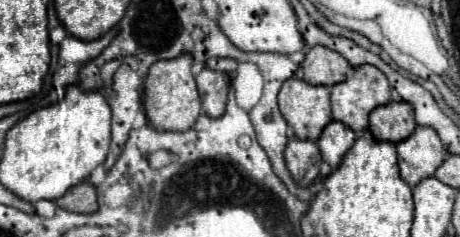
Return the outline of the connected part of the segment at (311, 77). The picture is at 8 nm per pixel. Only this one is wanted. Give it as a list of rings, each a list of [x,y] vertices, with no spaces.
[[[312,46],[306,52],[306,58],[300,64],[300,68],[308,84],[324,84],[324,86],[342,82],[352,74],[352,66],[348,64],[348,60],[344,60],[344,56],[324,46]]]

